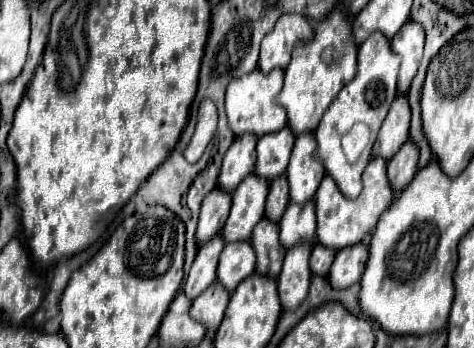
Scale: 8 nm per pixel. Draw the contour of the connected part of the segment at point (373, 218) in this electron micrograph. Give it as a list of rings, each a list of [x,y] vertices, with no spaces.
[[[373,157],[365,169],[365,185],[357,199],[347,199],[337,189],[337,183],[331,175],[325,175],[317,195],[315,195],[315,207],[317,207],[317,243],[331,247],[331,249],[345,249],[349,245],[357,245],[365,239],[365,235],[373,233],[373,227],[377,225],[379,217],[393,205],[395,191],[387,179],[387,161],[381,157]]]

